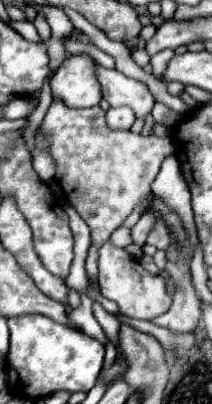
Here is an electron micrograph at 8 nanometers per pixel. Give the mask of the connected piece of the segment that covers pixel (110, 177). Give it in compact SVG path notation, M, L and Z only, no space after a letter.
M53 99L41 127L51 139L51 155L57 163L55 179L65 189L71 205L91 227L93 245L85 263L89 279L87 293L108 313L118 315L117 304L108 302L91 282L91 278L98 275L99 245L107 241L117 227L121 227L139 199L151 199L151 183L159 173L163 159L175 153L175 143L169 137L143 137L131 131L111 131L101 107L71 109L59 99Z

